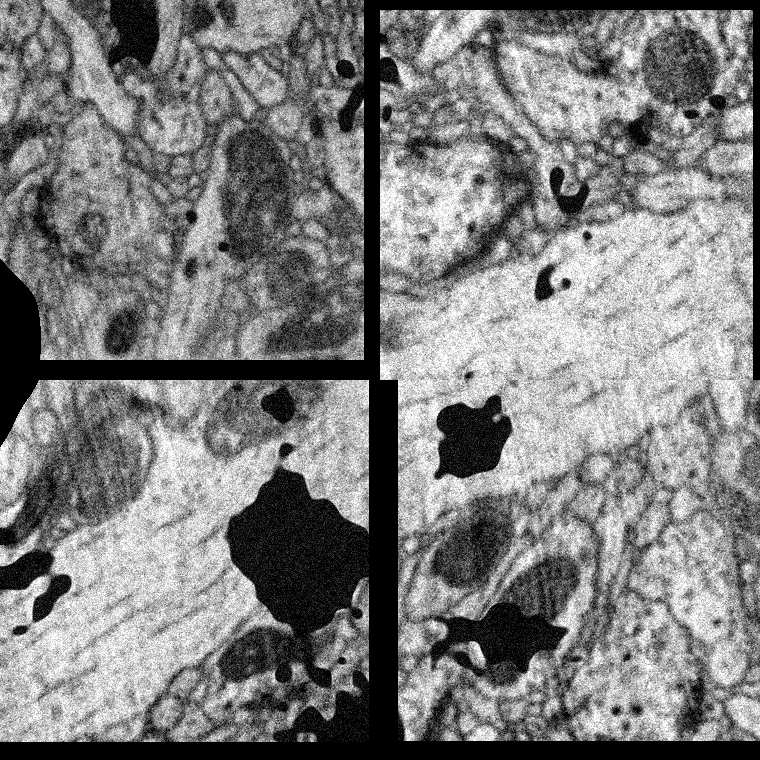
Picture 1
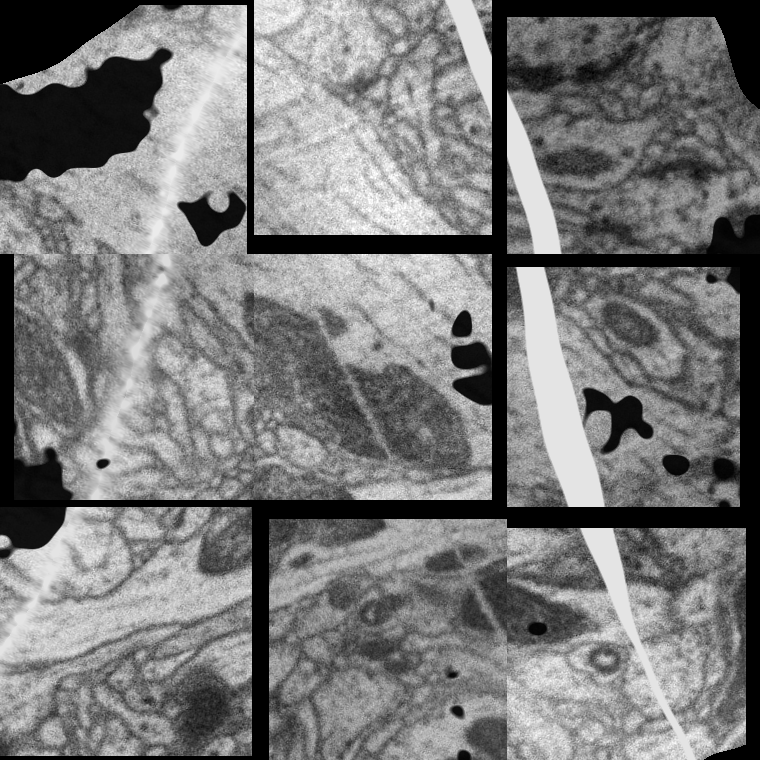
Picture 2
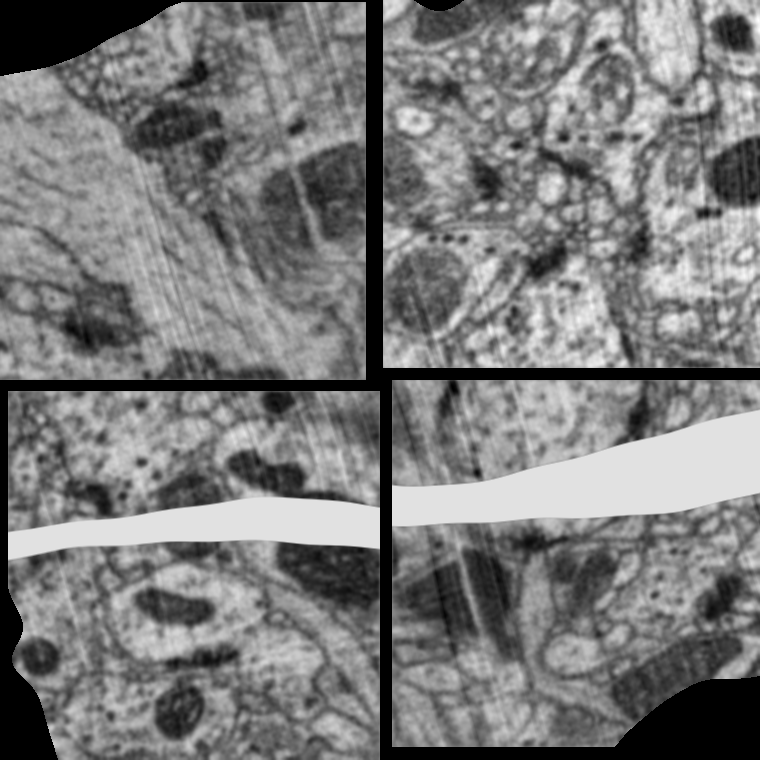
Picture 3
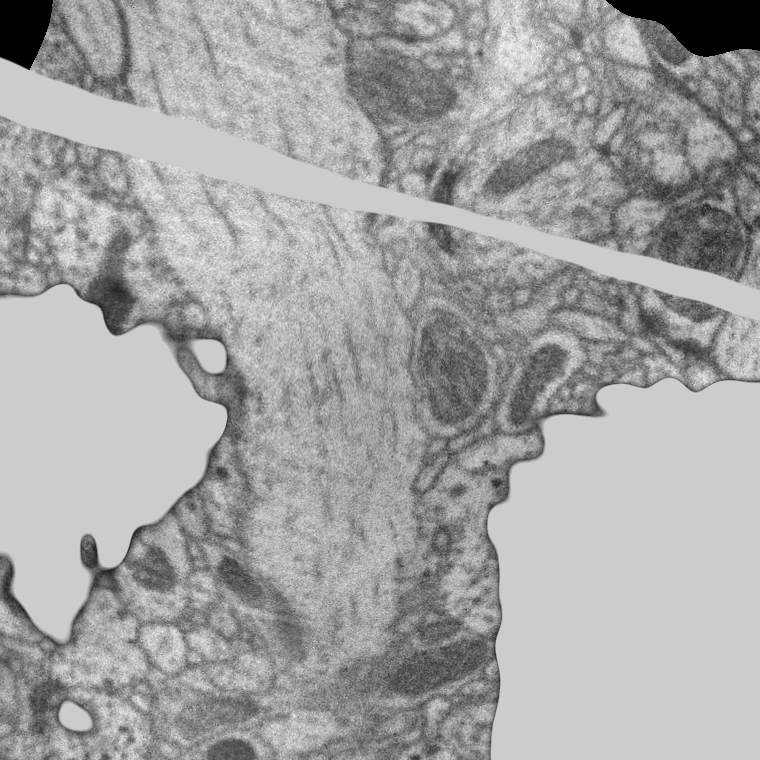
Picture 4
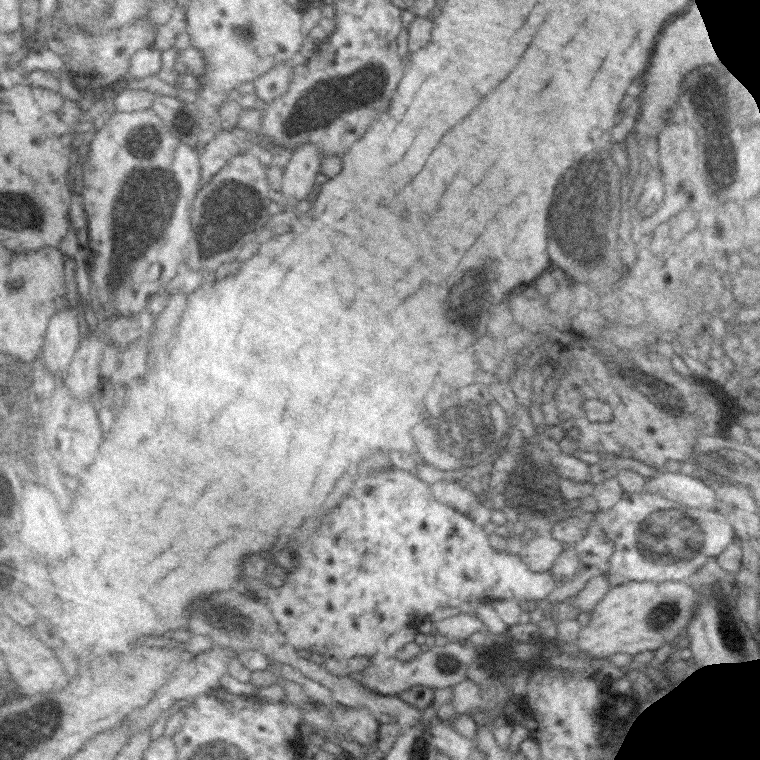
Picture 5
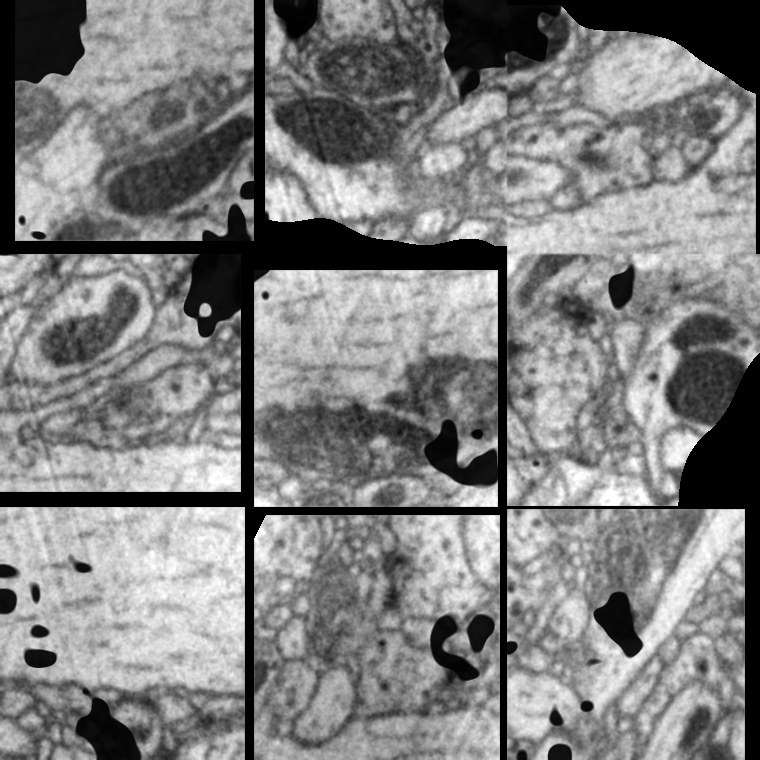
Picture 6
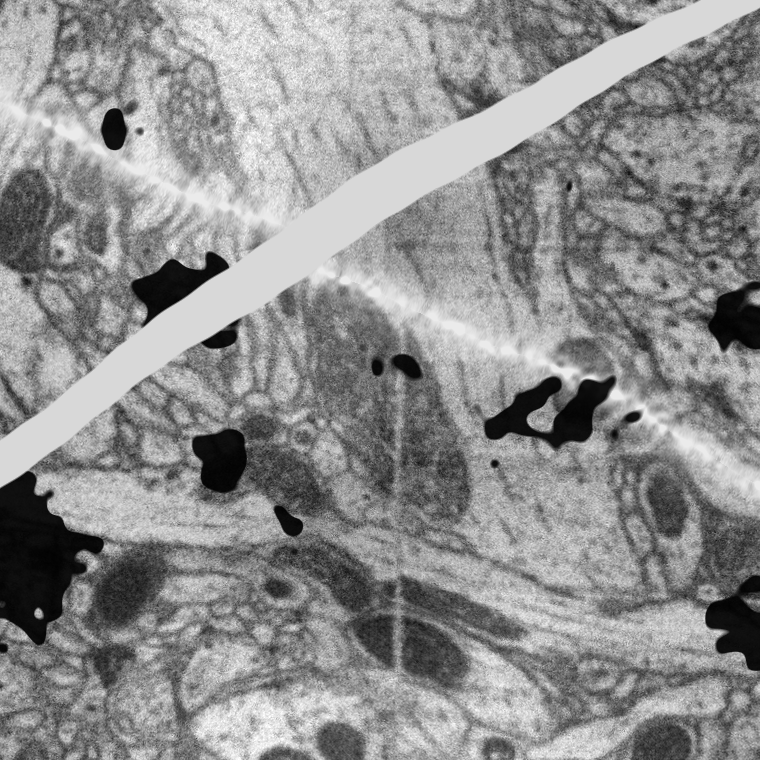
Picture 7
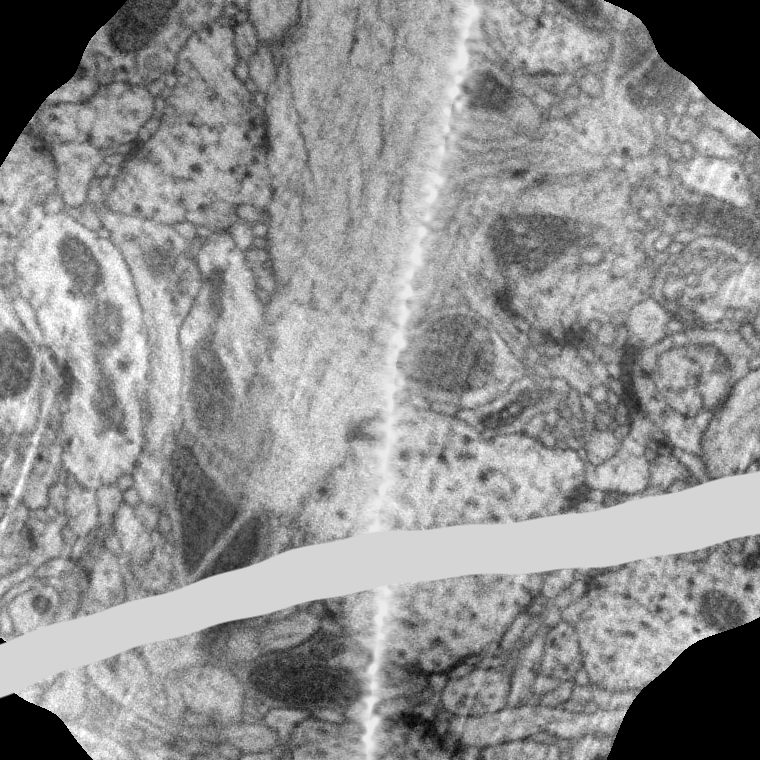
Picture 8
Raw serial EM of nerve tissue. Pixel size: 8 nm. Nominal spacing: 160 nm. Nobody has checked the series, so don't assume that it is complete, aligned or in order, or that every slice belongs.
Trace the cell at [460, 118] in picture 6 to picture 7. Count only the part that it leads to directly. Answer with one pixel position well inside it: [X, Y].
[189, 386]

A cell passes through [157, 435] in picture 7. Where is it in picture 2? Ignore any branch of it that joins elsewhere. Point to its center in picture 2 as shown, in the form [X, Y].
[134, 524]

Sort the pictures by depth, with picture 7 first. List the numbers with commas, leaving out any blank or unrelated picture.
7, 2, 6, 1, 5, 4, 8, 3

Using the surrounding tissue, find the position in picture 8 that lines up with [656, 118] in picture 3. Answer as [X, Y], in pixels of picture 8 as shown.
[695, 442]

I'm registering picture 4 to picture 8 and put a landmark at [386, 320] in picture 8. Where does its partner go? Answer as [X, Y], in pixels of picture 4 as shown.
[368, 360]

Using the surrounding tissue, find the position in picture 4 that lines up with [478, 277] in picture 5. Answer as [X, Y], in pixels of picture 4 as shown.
[353, 224]

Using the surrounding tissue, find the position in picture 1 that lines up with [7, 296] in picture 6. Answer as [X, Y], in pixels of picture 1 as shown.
[612, 612]

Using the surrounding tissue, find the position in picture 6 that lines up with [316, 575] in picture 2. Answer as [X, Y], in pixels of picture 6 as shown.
[689, 576]

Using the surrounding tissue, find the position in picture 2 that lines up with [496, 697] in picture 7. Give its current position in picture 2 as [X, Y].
[566, 613]

